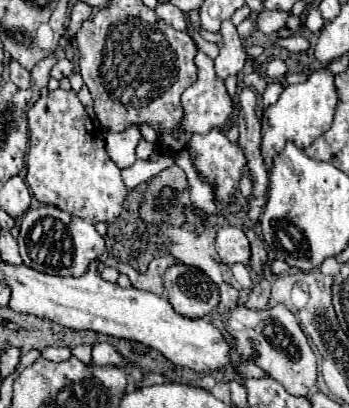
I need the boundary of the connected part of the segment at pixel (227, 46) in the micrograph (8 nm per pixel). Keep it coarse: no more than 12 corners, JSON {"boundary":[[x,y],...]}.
{"boundary":[[231,20],[223,22],[215,74],[225,80],[247,56]]}

